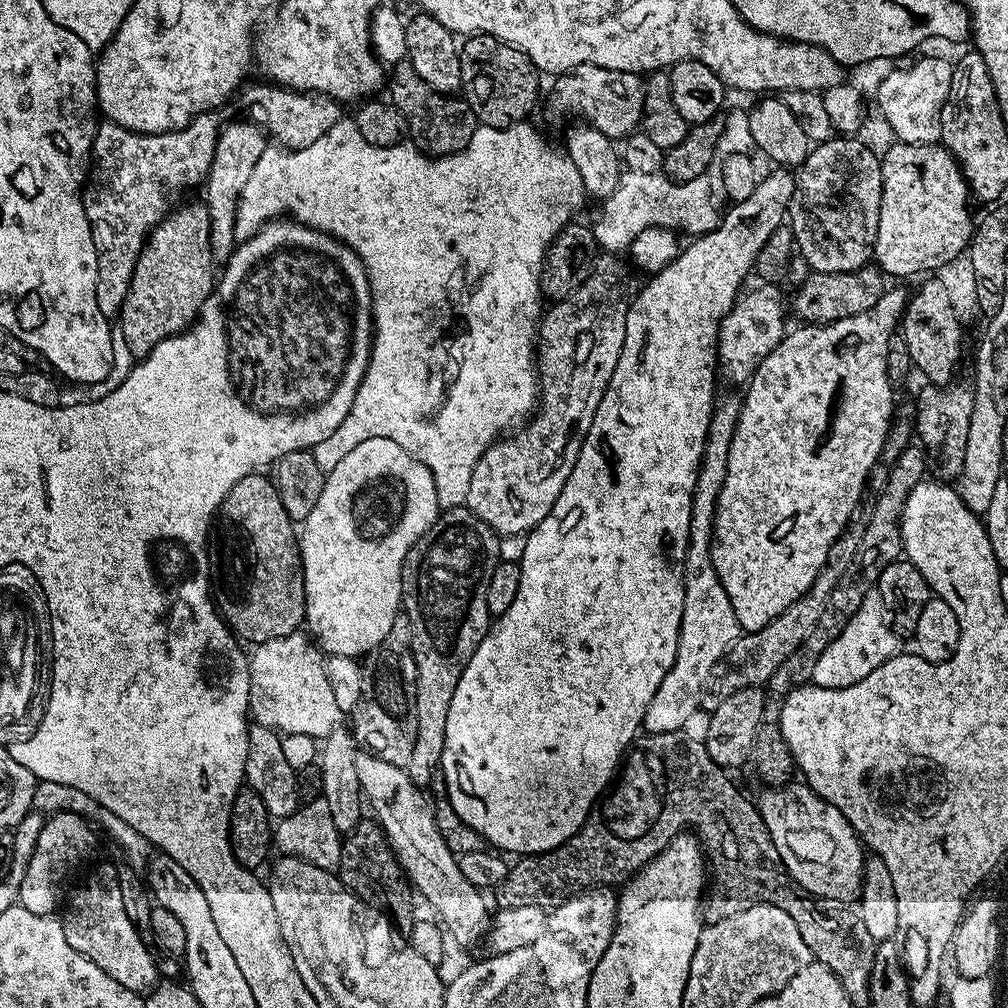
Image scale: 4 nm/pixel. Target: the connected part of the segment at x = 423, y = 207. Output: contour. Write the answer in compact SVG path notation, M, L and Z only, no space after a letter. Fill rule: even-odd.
M342 118L337 124L330 126L330 130L326 130L326 134L318 138L318 142L310 142L310 146L291 150L280 146L268 146L265 147L262 158L258 158L258 166L254 166L254 172L246 181L242 201L242 223L238 228L241 237L253 236L269 220L291 218L298 224L316 228L327 236L341 240L364 263L364 269L368 272L368 284L372 287L372 300L380 300L380 296L384 296L384 292L392 288L392 304L380 304L380 308L372 308L372 353L368 359L366 374L358 386L354 406L350 406L350 414L346 414L342 426L338 426L338 430L334 430L330 438L318 442L314 449L318 466L322 469L338 466L338 462L342 462L342 458L346 458L346 454L350 454L350 450L354 450L358 442L366 442L366 438L390 438L390 442L398 442L398 446L405 448L413 458L430 470L441 509L456 510L464 504L466 494L470 490L470 474L474 474L478 458L482 458L484 451L501 433L523 425L533 415L538 404L536 349L542 317L540 274L543 270L544 256L556 235L566 225L573 223L572 211L583 206L586 193L582 186L582 174L578 174L578 166L574 166L571 158L559 147L551 148L540 137L539 130L531 128L530 125L531 123L521 122L508 128L478 130L470 138L468 147L463 148L461 152L433 158L421 152L411 142L389 148L372 146L362 138L355 119Z

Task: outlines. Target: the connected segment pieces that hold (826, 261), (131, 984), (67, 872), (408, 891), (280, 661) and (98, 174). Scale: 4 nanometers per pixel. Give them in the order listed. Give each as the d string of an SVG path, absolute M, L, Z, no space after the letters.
M833 138L817 143L795 173L796 185L788 203L787 219L798 253L806 258L812 272L859 272L873 259L882 202L881 157L876 156L860 138Z
M115 863L98 865L89 874L88 881L71 896L72 893L62 908L66 942L70 942L78 954L94 962L98 970L110 974L114 982L126 986L126 990L144 994L155 988L158 983L157 957L152 950L142 946L141 939L122 906Z
M58 812L45 819L42 834L38 834L38 846L34 846L34 854L30 854L26 874L20 883L19 907L39 916L51 916L61 907L66 892L60 887L71 878L72 871L91 854L96 844L91 827L93 825L85 817L69 812Z
M361 819L360 825L356 827L356 831L343 837L340 845L338 875L341 882L352 892L357 900L364 900L370 906L376 907L378 911L387 913L388 919L397 929L400 927L403 931L402 933L408 934L411 931L414 923L414 915L412 916L412 896L414 897L414 889L396 858L387 834L381 831L380 825L377 824L375 819Z
M297 630L286 634L286 638L274 638L265 644L255 645L250 656L252 670L250 716L255 723L273 728L275 732L284 736L306 734L323 738L329 736L335 728L341 727L342 714L338 710L334 690L330 690L330 678L326 678L325 653L317 647L311 635L303 636L302 633L303 631Z
M216 110L203 112L185 128L162 134L142 134L111 122L97 123L90 171L82 195L98 258L98 310L102 310L104 316L119 317L122 302L130 290L138 254L148 235L177 207L179 196L187 188L199 189L207 180L220 137L220 115Z

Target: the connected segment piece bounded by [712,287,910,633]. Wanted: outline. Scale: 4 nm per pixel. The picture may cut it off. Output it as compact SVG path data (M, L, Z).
M889 287L862 314L854 314L850 318L842 318L833 324L823 326L796 326L780 341L775 350L758 366L752 379L746 385L740 406L740 417L734 430L734 438L730 442L730 454L726 462L726 480L722 482L722 490L718 494L718 506L716 517L712 527L712 561L714 570L730 598L730 606L734 608L734 614L738 618L741 629L745 633L760 631L767 623L787 610L791 603L804 596L810 590L812 583L818 577L819 571L824 567L830 546L844 532L849 521L857 511L856 503L860 495L865 495L868 487L868 475L871 467L879 460L882 454L883 443L886 442L888 428L894 421L892 414L892 392L894 385L888 380L888 347L890 338L897 335L901 327L904 310L909 302L909 293L904 293L900 288Z

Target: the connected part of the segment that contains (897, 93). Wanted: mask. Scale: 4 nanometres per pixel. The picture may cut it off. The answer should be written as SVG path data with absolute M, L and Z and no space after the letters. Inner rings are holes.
M924 56L909 68L892 72L880 84L876 100L897 141L905 144L935 144L940 140L940 115L950 94L953 61L940 56Z

